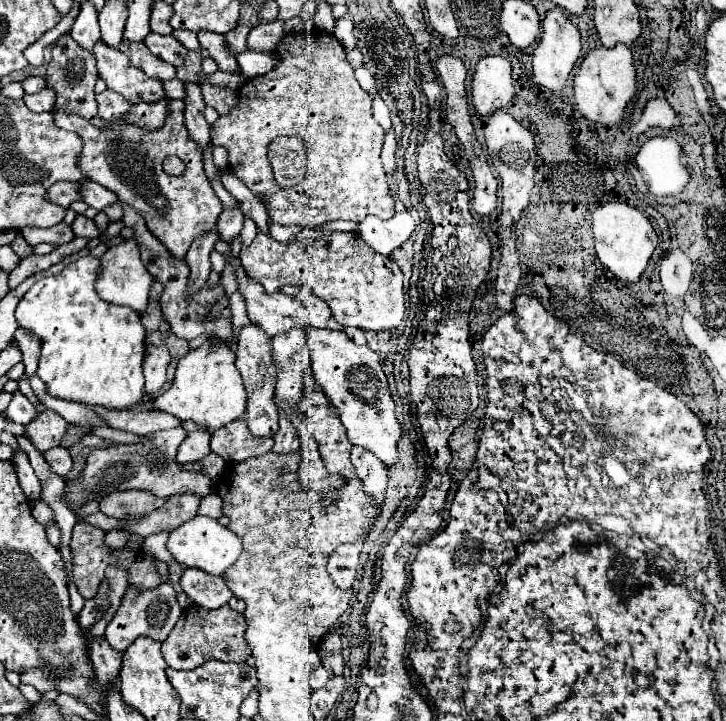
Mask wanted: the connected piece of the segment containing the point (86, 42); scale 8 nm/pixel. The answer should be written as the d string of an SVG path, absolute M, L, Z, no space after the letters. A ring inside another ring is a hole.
M91 2L81 4L81 12L71 28L71 38L85 50L93 50L93 46L99 42L99 24L97 24L97 12Z

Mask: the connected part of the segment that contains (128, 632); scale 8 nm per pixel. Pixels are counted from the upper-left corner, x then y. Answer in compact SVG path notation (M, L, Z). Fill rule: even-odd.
M169 582L159 584L159 588L155 588L155 590L145 590L145 592L129 590L129 592L125 592L115 618L109 622L109 626L105 630L105 640L111 644L111 648L115 648L119 652L125 652L133 644L133 640L139 636L149 636L153 640L163 642L169 636L169 632L173 630L179 616L181 616L181 606L177 604L175 590Z

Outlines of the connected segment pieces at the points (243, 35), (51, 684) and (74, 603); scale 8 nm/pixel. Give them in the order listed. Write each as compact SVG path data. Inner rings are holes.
M239 24L235 30L225 34L225 46L229 48L231 54L239 54L247 50L247 34L249 34L251 26L247 24Z
M31 668L25 674L21 674L21 682L35 686L39 692L53 690L55 688L55 680L57 680L57 676L49 668Z
M71 580L71 586L69 586L69 594L71 594L71 612L75 614L75 616L79 616L79 612L81 612L81 608L83 608L83 596L77 592L77 588L75 588L75 584L73 584L73 580Z

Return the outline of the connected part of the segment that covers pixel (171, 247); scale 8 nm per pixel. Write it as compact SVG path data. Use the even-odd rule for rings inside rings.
M179 100L179 106L167 106L165 124L153 132L129 126L127 122L99 130L87 120L67 114L59 108L55 108L55 124L59 128L73 130L83 138L79 168L85 172L85 176L115 192L121 202L127 202L139 210L149 232L169 250L175 260L185 260L187 248L193 244L193 240L215 230L223 206L207 182L197 144L187 136L183 100ZM167 154L175 154L185 162L187 168L181 176L169 176L163 172L161 162Z

